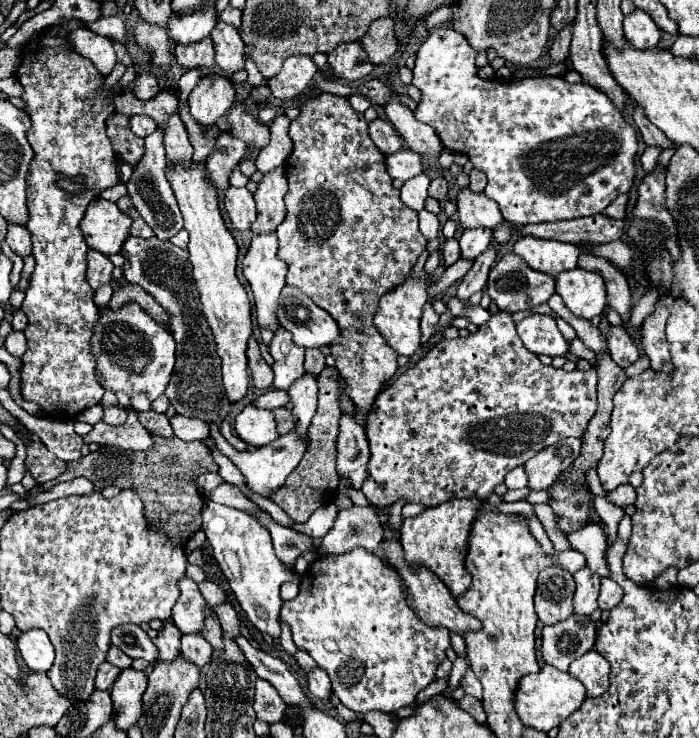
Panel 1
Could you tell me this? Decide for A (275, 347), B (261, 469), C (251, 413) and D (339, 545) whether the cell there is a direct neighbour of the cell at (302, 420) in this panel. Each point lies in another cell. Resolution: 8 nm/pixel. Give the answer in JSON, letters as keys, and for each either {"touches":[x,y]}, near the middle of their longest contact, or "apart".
{"A":{"touches":[296,381]},"B":{"touches":[298,434]},"C":"apart","D":"apart"}

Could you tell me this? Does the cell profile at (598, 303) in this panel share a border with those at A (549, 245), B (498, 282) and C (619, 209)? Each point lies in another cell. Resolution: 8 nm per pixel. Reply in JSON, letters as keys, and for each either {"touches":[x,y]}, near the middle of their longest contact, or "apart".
{"A":{"touches":[566,270]},"B":{"touches":[555,285]},"C":"apart"}

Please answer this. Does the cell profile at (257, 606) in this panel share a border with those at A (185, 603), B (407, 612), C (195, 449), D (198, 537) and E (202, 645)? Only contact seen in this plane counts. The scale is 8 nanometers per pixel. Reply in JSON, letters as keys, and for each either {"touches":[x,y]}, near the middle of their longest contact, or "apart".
{"A":"apart","B":{"touches":[280,610]},"C":{"touches":[201,515]},"D":{"touches":[204,533]},"E":"apart"}

